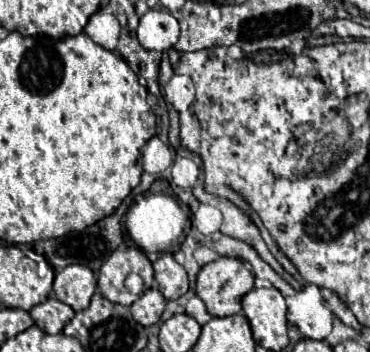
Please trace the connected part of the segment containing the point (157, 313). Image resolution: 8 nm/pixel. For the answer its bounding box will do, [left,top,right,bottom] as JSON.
[130,288,166,326]

